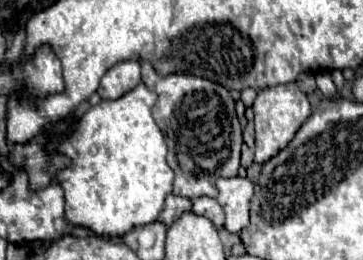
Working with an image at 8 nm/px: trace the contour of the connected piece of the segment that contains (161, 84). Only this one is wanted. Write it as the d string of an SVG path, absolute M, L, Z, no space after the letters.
M141 63L141 81L159 95L153 117L167 137L169 167L175 171L173 193L197 199L201 195L217 197L215 179L235 177L241 155L241 125L235 115L235 101L229 91L193 75L161 77L149 63Z

